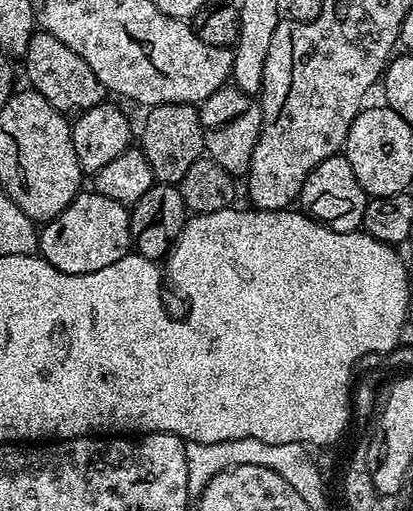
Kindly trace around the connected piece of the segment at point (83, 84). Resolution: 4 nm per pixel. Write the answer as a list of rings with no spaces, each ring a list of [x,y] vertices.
[[[36,30],[29,38],[29,50],[22,57],[21,64],[27,67],[27,80],[32,89],[49,102],[58,112],[64,114],[78,114],[88,112],[93,106],[104,103],[105,89],[103,83],[89,70],[85,58],[81,54],[73,54],[65,42],[53,38],[53,34]]]

